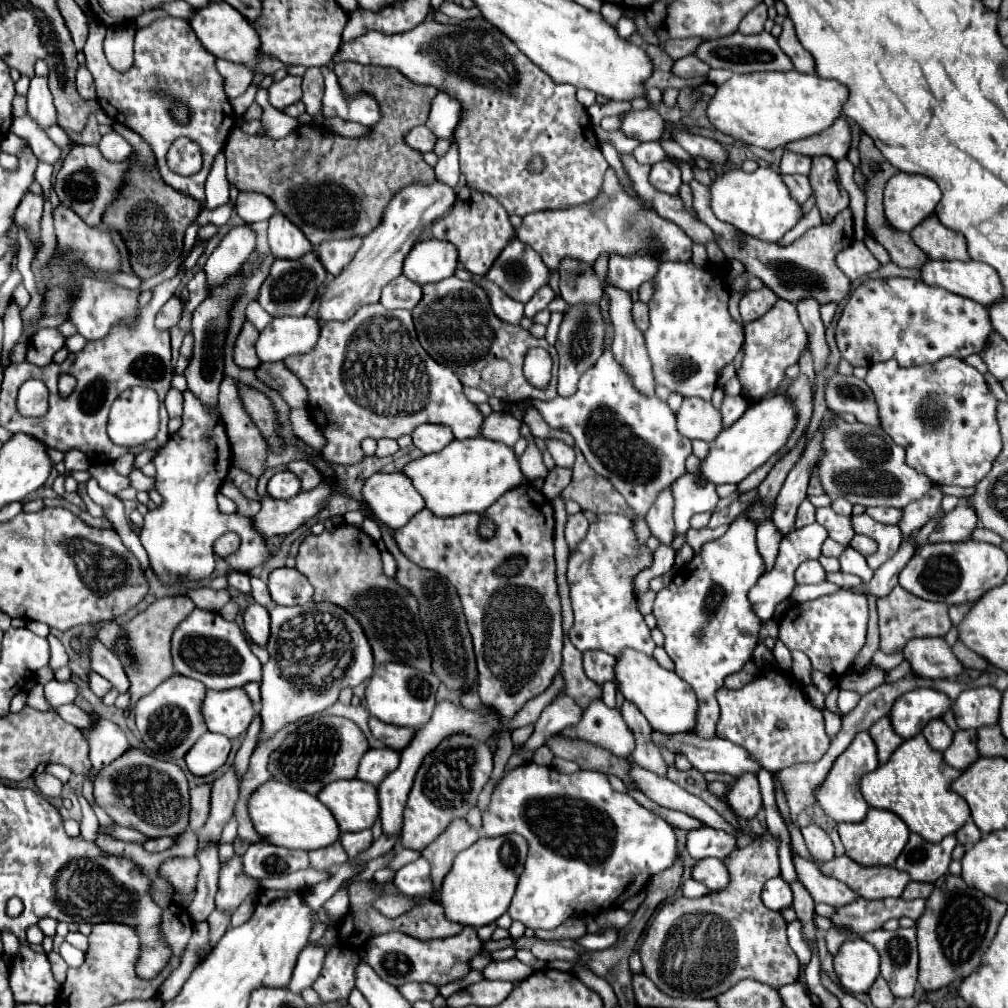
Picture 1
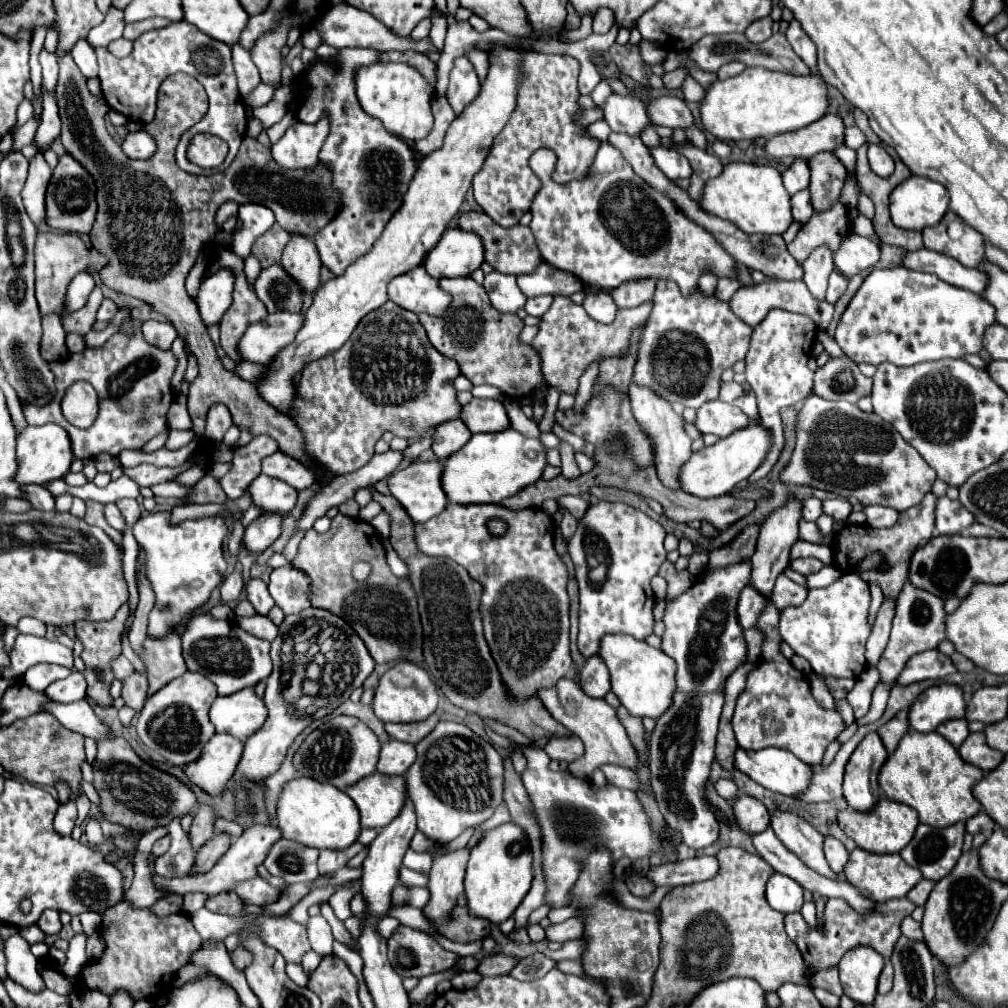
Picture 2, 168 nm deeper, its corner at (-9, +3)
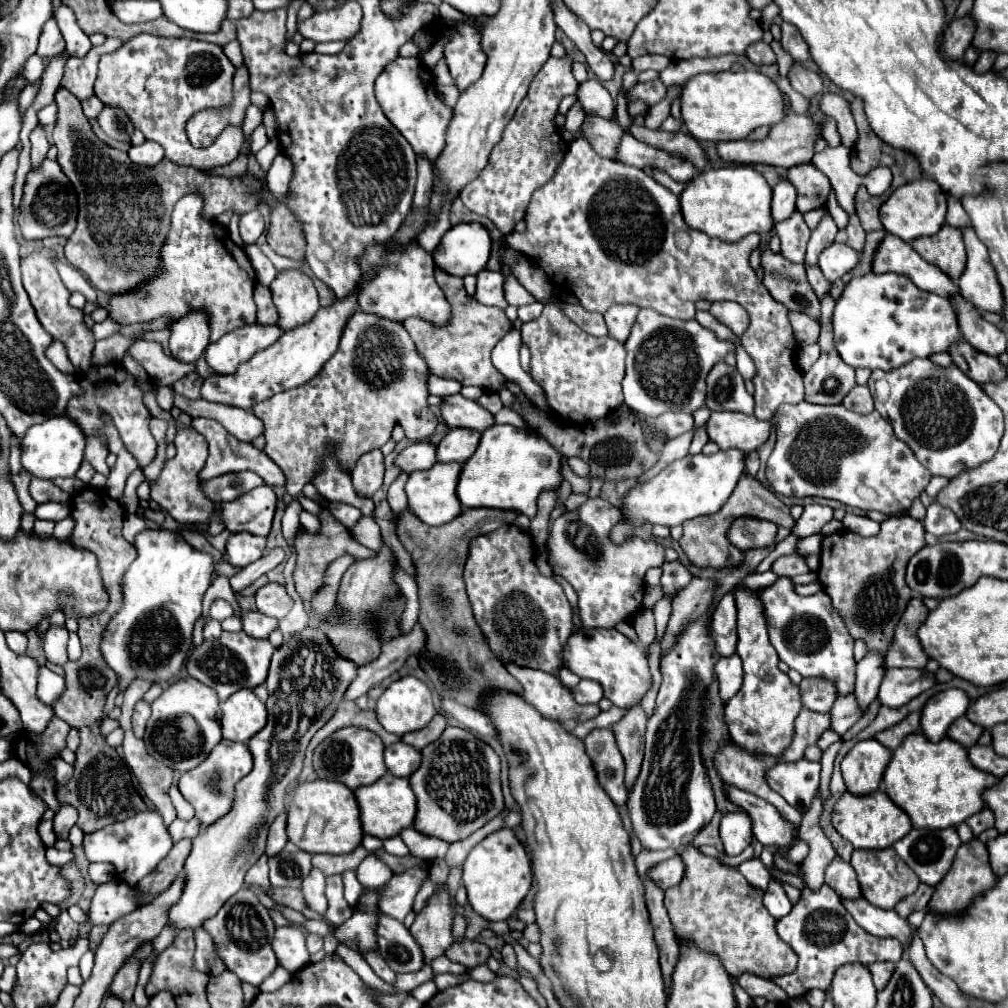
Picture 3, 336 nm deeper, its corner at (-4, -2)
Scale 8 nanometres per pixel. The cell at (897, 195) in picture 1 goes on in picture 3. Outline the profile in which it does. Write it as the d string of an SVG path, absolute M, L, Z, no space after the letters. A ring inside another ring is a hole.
M921 178L921 180L899 186L887 198L887 202L883 202L881 222L887 232L899 236L905 242L913 242L919 236L935 234L945 222L945 212L947 212L947 196L941 190L941 186L931 178Z

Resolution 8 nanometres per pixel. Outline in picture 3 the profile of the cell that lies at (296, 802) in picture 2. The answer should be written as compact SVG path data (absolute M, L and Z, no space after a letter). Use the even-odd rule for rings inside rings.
M303 782L293 790L293 798L287 804L287 834L289 840L309 854L347 854L355 850L363 840L359 822L359 804L351 788L341 782Z

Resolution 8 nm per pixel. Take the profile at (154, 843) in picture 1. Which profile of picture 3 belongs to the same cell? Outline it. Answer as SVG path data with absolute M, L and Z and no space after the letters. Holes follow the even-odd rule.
M154 810L137 812L124 821L115 822L93 834L85 834L83 838L83 850L87 860L113 864L115 876L125 884L135 884L147 874L151 874L157 868L157 864L169 854L171 848L173 840L167 832L167 826Z

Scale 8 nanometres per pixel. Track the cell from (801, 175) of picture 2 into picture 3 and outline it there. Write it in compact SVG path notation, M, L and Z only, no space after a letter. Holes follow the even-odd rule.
M789 180L779 182L773 188L773 200L771 200L771 218L773 222L783 222L795 212L795 198L797 192Z

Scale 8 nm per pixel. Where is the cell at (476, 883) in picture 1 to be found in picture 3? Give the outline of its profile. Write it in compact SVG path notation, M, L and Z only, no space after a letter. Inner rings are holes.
M499 828L485 836L467 856L463 864L463 884L467 888L467 898L471 908L489 922L507 920L519 908L523 898L529 894L533 884L531 858L523 844L517 840L515 830Z

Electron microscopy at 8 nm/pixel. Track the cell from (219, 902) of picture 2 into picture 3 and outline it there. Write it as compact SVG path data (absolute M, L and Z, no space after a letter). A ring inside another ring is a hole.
M241 888L235 896L231 896L221 910L203 924L205 932L211 936L215 950L219 958L223 960L225 968L229 972L235 972L243 982L259 986L277 966L275 952L271 948L273 934L275 934L275 924L267 912L267 908L259 902L259 898L247 890Z

